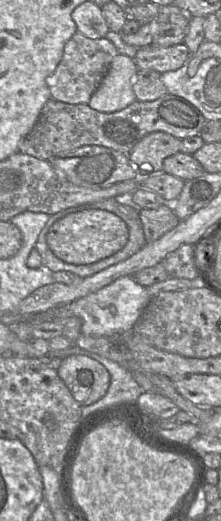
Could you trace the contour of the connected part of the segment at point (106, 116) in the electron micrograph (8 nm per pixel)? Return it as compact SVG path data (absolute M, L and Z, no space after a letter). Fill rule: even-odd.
M169 93L153 101L136 100L126 108L112 113L97 111L88 104L69 104L50 98L44 104L31 131L20 141L18 151L41 160L49 160L65 151L98 145L128 155L151 132L162 131L184 139L198 136L205 122L205 117L196 106Z

